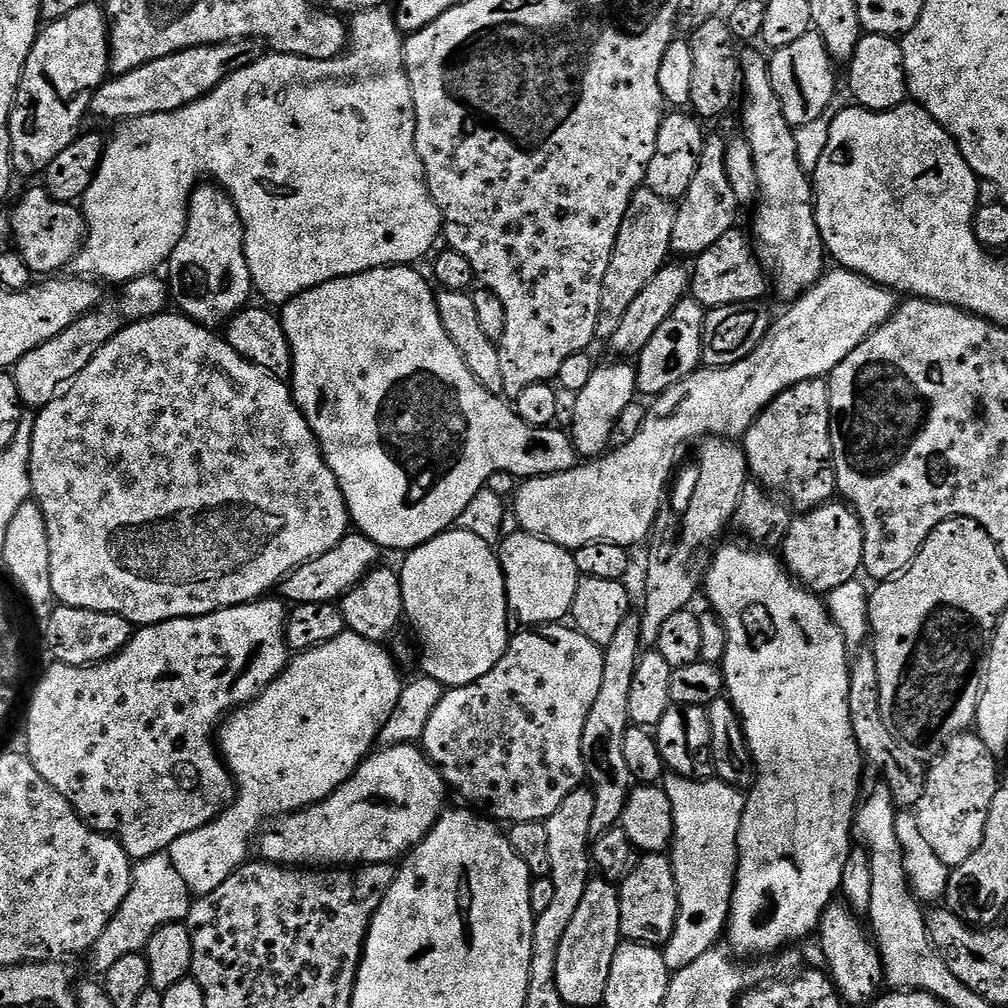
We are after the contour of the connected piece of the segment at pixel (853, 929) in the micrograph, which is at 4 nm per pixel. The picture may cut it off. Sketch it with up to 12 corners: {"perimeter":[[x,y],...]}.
{"perimeter":[[834,902],[818,943],[845,1001],[873,995],[884,961],[865,921]]}

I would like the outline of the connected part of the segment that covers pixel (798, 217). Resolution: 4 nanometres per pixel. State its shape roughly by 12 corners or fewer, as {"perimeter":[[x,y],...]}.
{"perimeter":[[763,51],[740,54],[751,235],[784,302],[825,275],[814,184]]}

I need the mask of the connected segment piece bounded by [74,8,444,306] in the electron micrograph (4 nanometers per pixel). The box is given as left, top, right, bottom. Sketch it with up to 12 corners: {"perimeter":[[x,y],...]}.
{"perimeter":[[405,37],[264,54],[123,121],[75,275],[163,269],[205,178],[265,305],[419,265],[444,219]]}

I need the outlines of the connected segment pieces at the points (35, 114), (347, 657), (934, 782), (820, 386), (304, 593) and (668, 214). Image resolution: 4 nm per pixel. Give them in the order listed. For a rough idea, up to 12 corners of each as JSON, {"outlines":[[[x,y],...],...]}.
{"outlines":[[[86,2],[41,27],[8,127],[39,177],[81,135],[109,76],[108,18]],[[345,630],[218,729],[236,799],[170,849],[222,886],[269,822],[369,753],[423,741],[446,689],[404,688]],[[971,731],[927,765],[918,830],[962,866],[982,842],[997,757]],[[827,379],[742,437],[751,479],[797,513],[837,490]],[[359,530],[278,585],[292,606],[337,603],[381,563]],[[647,186],[630,198],[598,310],[612,337],[669,263],[677,205]]]}

